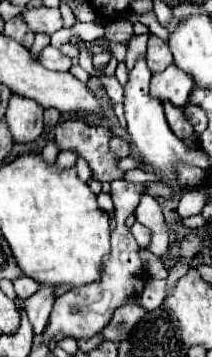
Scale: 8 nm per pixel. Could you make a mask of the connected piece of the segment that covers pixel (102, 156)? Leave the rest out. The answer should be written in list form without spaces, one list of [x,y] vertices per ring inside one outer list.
[[[72,119],[56,127],[56,145],[60,151],[74,151],[78,157],[84,157],[94,173],[92,179],[100,183],[110,183],[122,177],[118,169],[118,157],[108,149],[112,131],[108,127],[86,125],[82,119]]]

